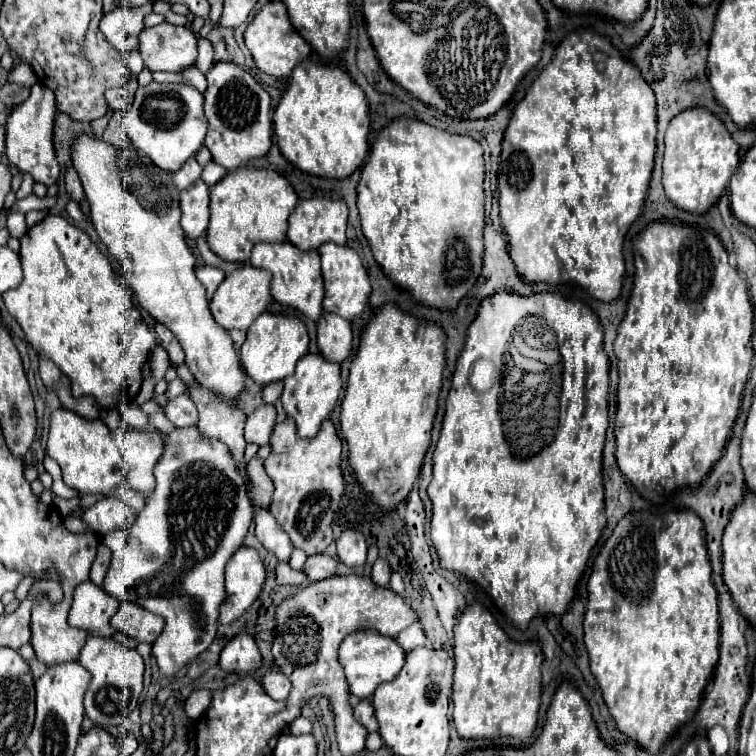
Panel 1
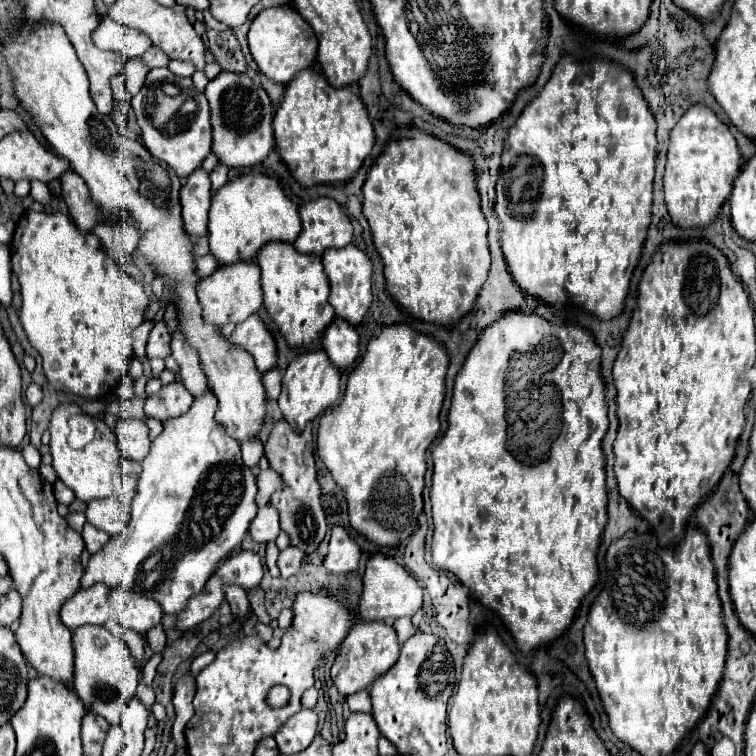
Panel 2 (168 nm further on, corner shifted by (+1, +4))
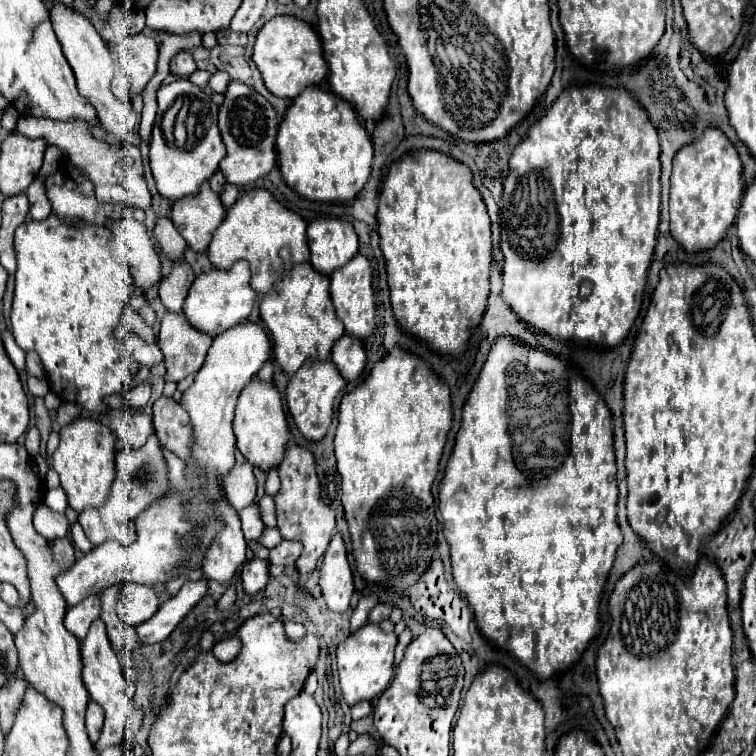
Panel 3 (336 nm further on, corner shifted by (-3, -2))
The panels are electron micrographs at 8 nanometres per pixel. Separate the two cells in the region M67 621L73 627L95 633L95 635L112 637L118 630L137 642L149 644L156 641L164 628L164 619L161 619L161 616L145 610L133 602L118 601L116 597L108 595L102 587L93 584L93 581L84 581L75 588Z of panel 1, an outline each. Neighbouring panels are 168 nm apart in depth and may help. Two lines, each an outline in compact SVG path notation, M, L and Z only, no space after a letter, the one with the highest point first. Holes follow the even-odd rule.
M84 581L75 588L67 615L68 624L95 635L112 637L117 630L114 629L111 618L116 614L120 603L102 587L93 584L93 581Z
M121 601L111 618L114 629L128 635L137 642L154 643L164 628L161 616L145 610L133 602Z

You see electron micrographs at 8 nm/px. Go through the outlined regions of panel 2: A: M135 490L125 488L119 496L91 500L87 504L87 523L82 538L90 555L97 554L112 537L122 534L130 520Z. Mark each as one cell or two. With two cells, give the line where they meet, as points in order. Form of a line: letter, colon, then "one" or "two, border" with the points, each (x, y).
A: two, border (87, 523), (100, 528), (111, 537)

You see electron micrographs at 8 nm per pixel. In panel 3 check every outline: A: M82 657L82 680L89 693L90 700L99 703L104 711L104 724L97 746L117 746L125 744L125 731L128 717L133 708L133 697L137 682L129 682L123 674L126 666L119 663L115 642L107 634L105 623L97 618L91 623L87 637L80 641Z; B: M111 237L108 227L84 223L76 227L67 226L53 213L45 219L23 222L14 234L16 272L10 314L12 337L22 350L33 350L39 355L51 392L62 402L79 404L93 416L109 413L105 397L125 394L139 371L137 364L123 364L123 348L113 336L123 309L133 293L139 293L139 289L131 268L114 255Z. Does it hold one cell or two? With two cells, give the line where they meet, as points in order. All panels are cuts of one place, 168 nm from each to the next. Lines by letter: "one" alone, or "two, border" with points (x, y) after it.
A: one
B: one

